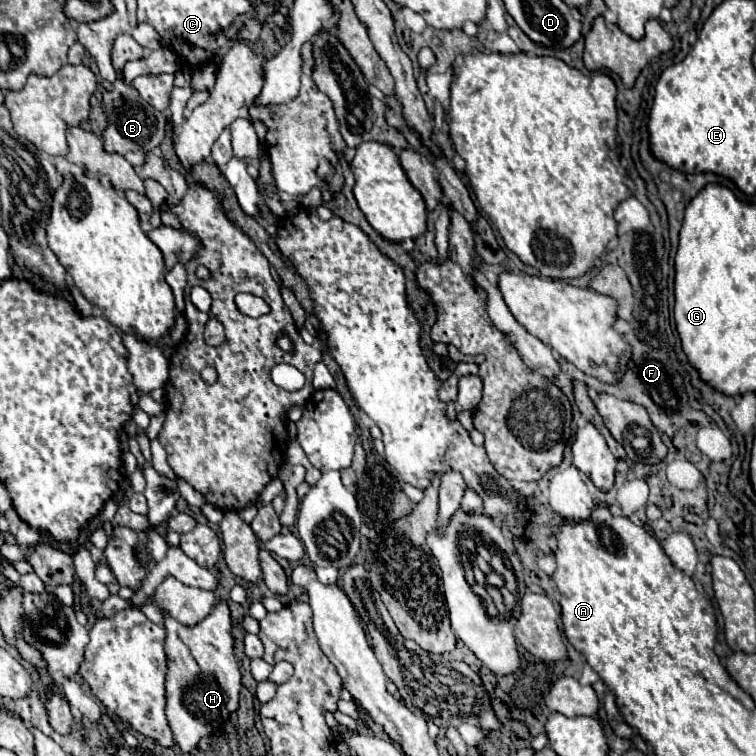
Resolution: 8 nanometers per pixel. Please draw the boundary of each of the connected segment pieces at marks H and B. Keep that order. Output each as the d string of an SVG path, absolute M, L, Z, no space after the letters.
M220 601L212 613L194 627L186 627L162 611L166 627L168 675L166 675L166 717L174 733L174 741L184 753L194 749L204 735L216 731L232 711L238 709L240 669L234 657L234 639L230 635L230 609Z
M118 77L112 83L110 91L104 91L102 95L102 109L108 119L108 127L100 135L104 143L104 151L112 151L118 155L126 155L130 151L150 151L160 145L164 139L164 127L166 127L166 115L156 111L152 105L148 105L144 99L140 99L140 93L124 81L124 77Z

